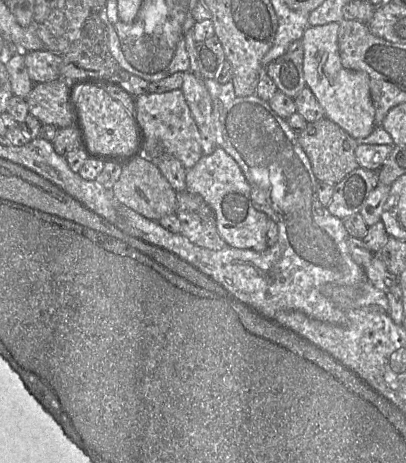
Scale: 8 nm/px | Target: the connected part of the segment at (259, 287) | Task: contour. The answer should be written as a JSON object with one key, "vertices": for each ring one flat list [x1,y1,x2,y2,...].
{"vertices":[[203,78,203,80,212,100,217,144,240,166,250,186,254,208,265,213,276,223,278,228,276,243,264,251,230,246,211,250,193,244,180,233,168,231,157,221,145,218,118,201,117,214,121,216,121,231,175,254,220,284,227,295,268,319,272,320,278,312,295,310,319,321,343,322,343,312,322,294,322,286,326,284,353,286,366,281,367,277,364,269,355,263,350,255,347,245,349,235,343,221,331,215,318,200,317,179,309,158,299,144,298,134,290,128,287,119,278,116,269,103,256,94,239,97,235,94,233,81,221,84,215,79]]}

